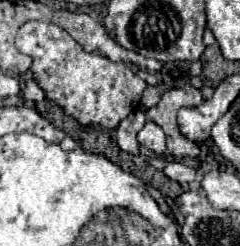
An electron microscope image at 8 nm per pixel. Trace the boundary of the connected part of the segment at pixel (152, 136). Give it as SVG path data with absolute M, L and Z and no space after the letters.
M146 122L144 128L138 132L138 144L156 152L156 154L166 152L166 136L164 136L162 128L156 126L154 122Z

